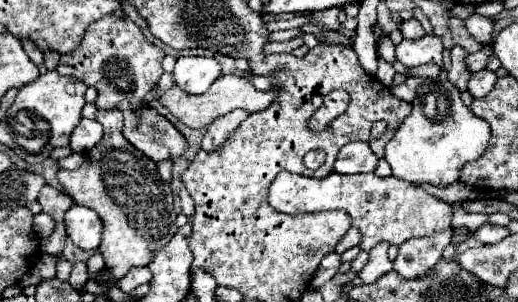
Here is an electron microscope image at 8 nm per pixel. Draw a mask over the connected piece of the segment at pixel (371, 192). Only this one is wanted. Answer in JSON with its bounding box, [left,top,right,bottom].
[270,172,452,252]

